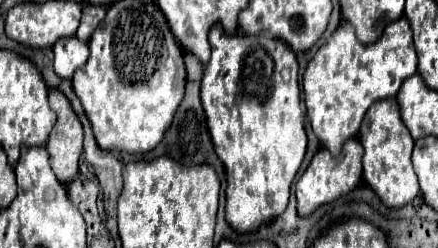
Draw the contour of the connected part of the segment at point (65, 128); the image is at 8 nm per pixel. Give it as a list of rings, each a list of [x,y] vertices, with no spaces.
[[[50,89],[50,107],[56,111],[58,121],[48,137],[46,151],[58,181],[68,183],[78,173],[78,159],[82,153],[82,123],[60,89]]]

